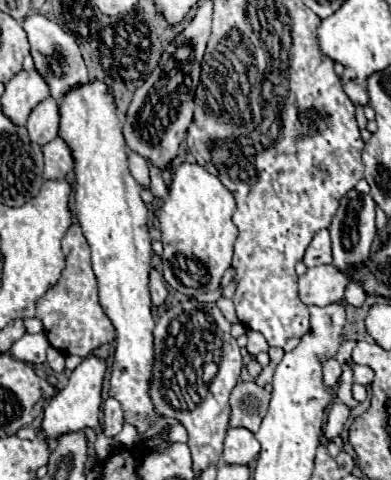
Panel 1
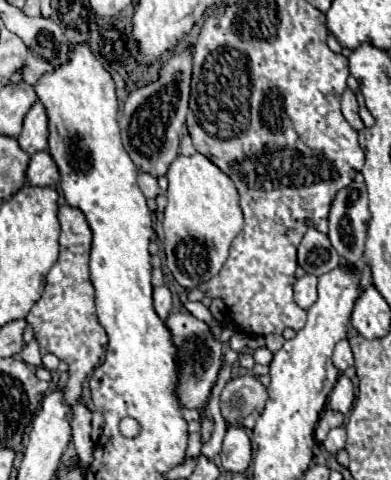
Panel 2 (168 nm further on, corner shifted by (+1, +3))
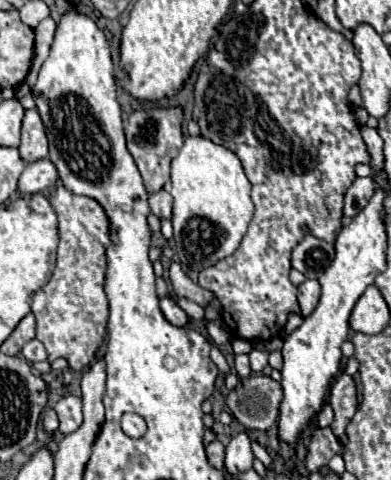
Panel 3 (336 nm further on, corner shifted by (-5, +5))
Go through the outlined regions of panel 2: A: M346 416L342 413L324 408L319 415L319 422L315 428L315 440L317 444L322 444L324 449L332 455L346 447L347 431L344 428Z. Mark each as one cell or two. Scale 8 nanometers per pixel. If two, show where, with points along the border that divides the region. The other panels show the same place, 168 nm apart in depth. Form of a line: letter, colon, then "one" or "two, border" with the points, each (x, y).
A: two, border (343, 426), (333, 427), (321, 443)

